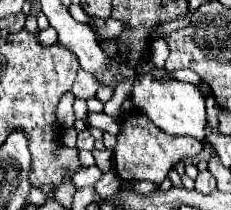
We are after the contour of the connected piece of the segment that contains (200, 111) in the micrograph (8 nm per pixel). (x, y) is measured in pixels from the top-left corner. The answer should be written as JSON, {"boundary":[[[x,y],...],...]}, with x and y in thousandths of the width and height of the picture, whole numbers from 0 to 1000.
{"boundary":[[[623,352],[580,410],[580,505],[745,648],[840,648],[866,676],[892,667],[892,457],[840,400],[771,381],[684,390],[658,352]]]}

